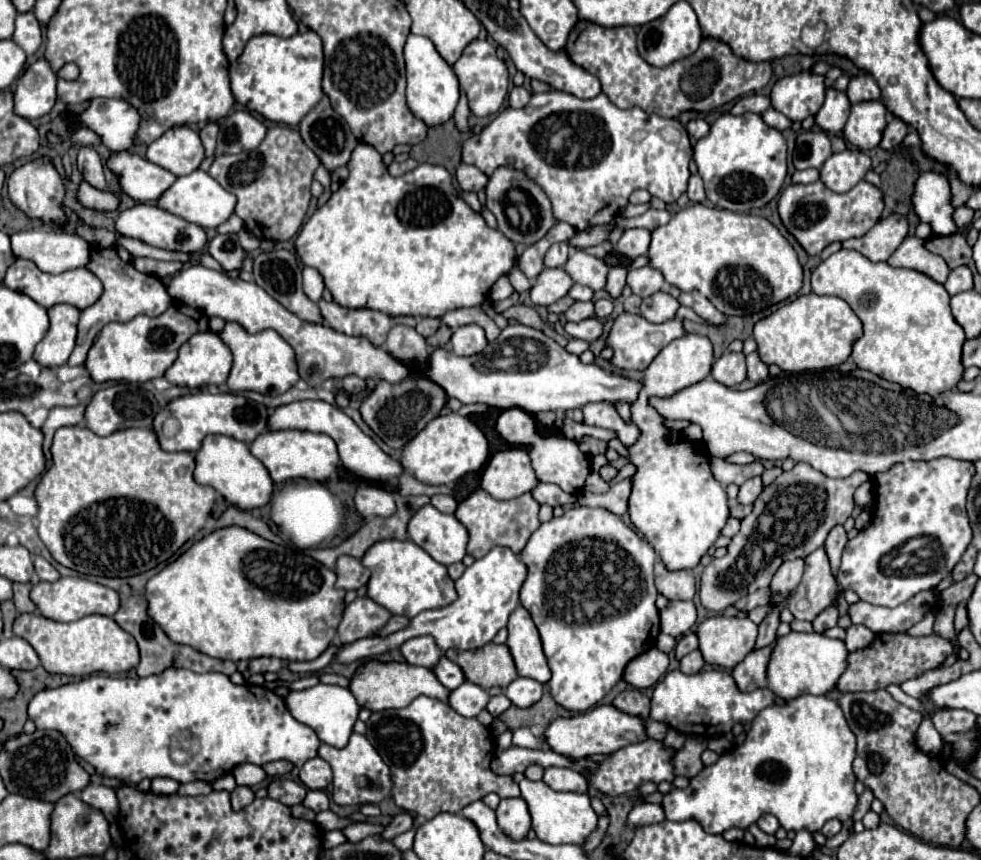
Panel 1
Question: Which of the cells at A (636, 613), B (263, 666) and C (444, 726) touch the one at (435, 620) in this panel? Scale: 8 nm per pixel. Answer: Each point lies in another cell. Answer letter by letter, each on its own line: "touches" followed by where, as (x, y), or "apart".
A: touches (525, 578)
B: apart
C: apart

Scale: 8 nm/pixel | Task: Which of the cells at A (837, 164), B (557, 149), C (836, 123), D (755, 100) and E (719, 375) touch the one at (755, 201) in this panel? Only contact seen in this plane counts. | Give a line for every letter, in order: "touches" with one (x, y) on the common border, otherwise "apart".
A: apart
B: touches (693, 150)
C: apart
D: touches (745, 112)
E: apart

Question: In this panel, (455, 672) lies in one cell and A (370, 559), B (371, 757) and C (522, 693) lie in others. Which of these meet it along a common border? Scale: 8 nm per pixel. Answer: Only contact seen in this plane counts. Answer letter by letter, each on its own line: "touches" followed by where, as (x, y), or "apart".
A: apart
B: apart
C: apart

